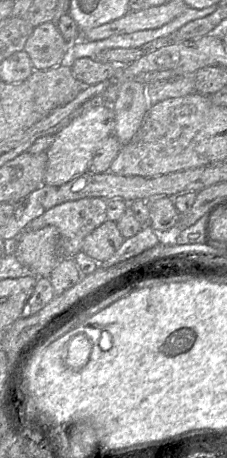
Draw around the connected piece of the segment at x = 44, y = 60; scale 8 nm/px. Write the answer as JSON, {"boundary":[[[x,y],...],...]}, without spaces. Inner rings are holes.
{"boundary":[[[43,23],[33,29],[23,51],[32,63],[34,71],[44,71],[68,61],[68,46],[55,23]]]}

